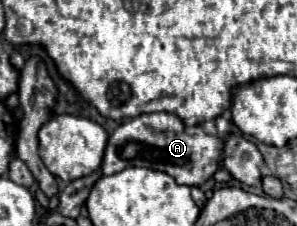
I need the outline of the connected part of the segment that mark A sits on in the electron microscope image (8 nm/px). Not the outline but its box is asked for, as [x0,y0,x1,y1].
[100,112,222,186]

